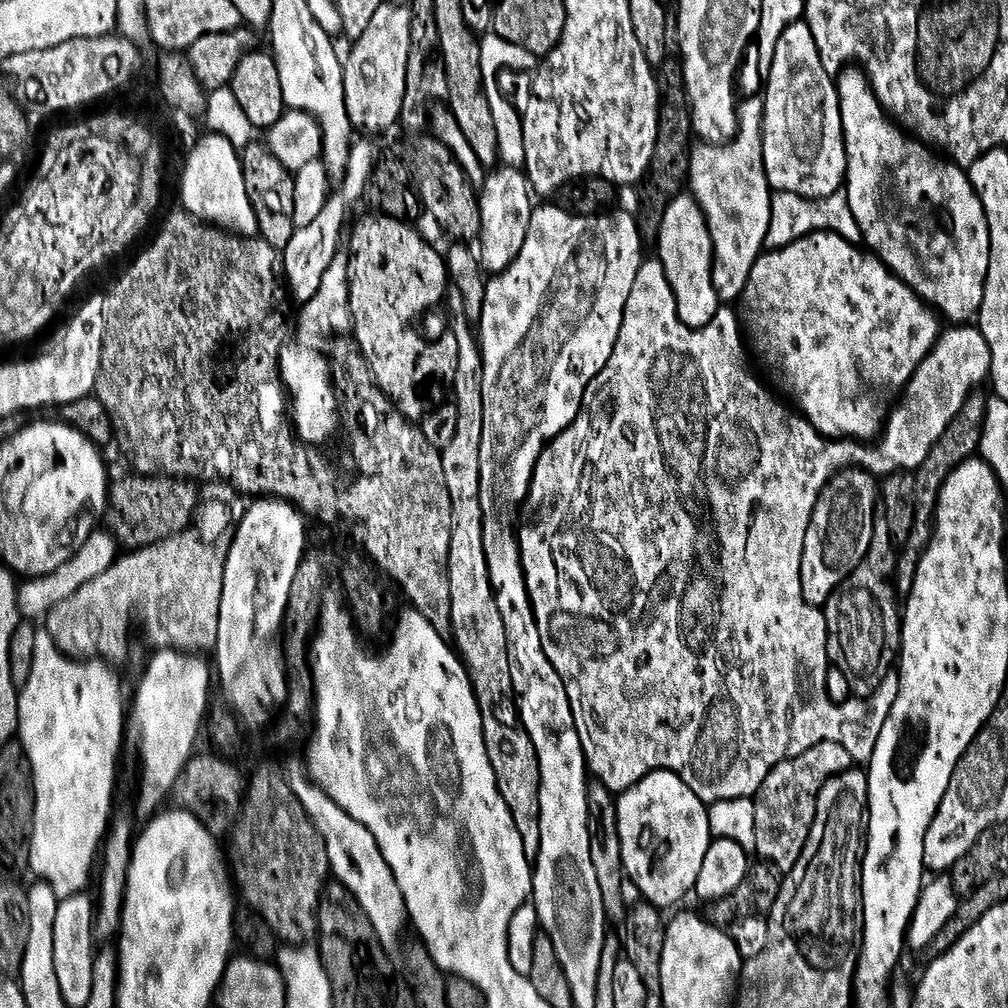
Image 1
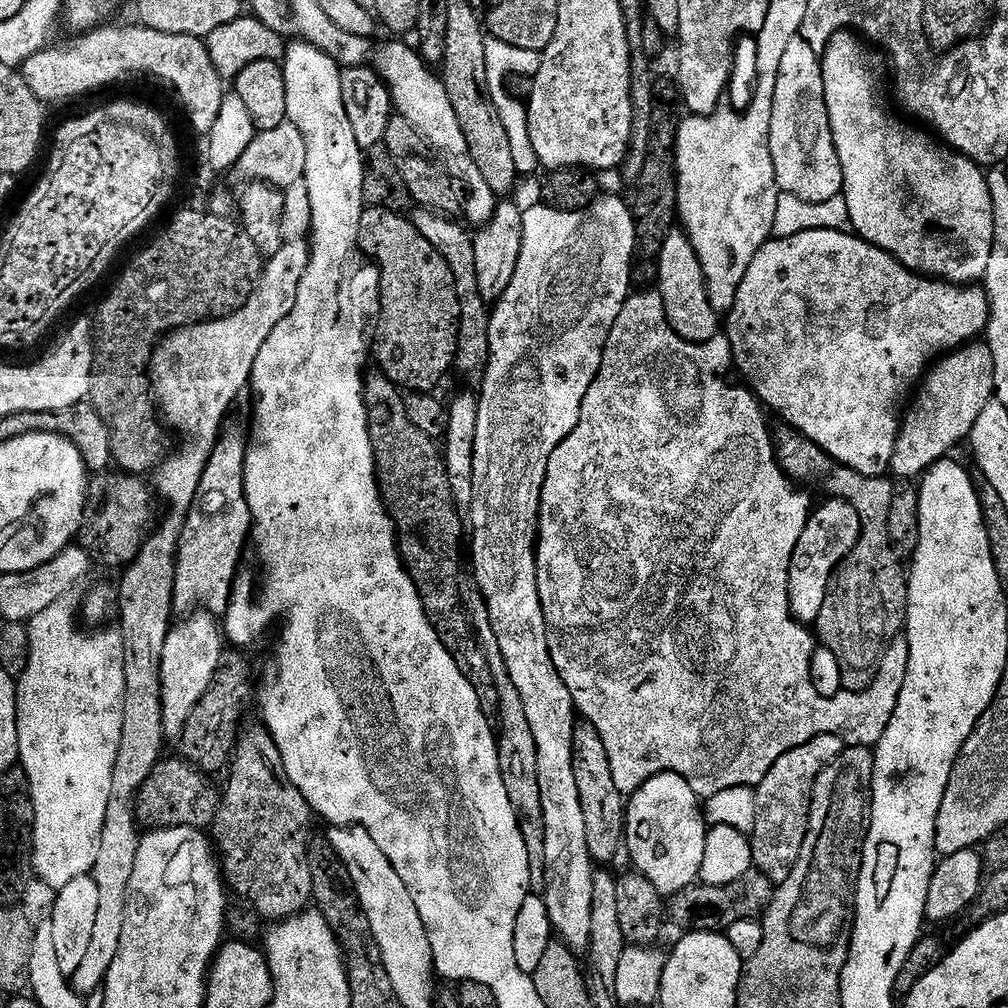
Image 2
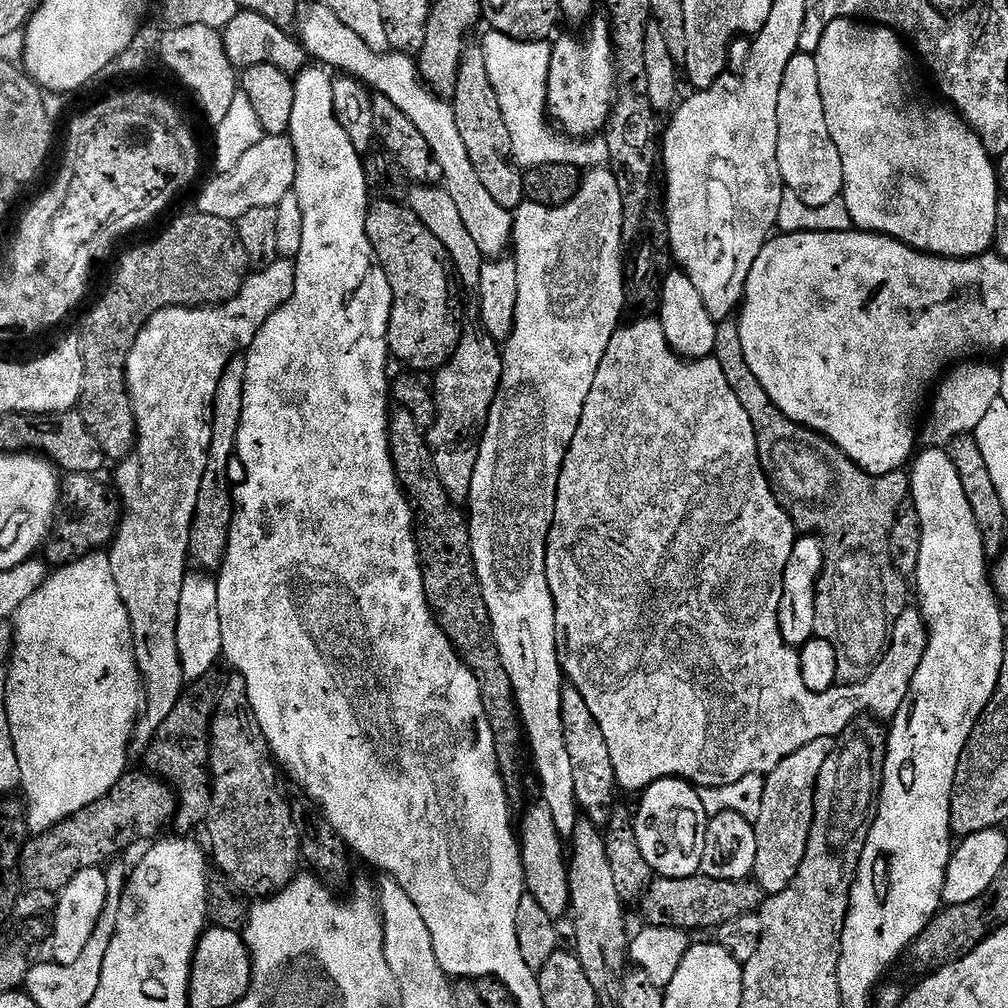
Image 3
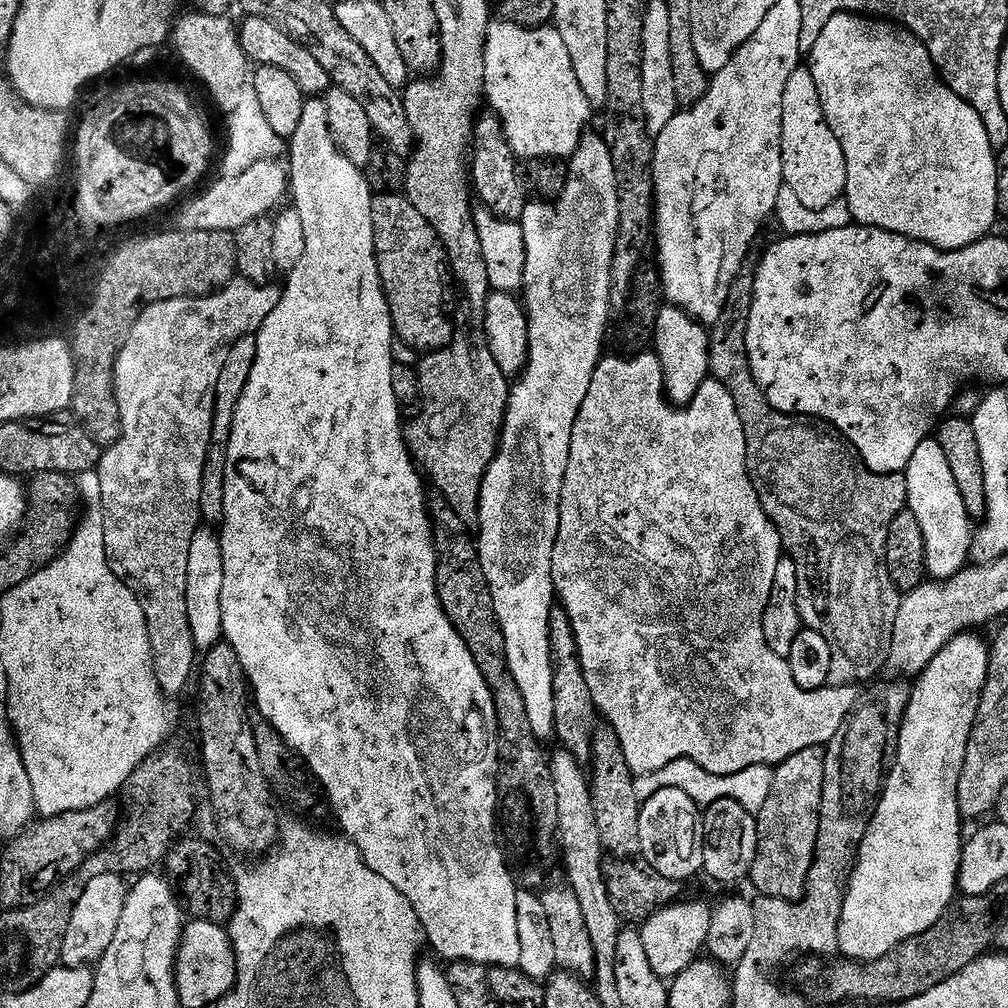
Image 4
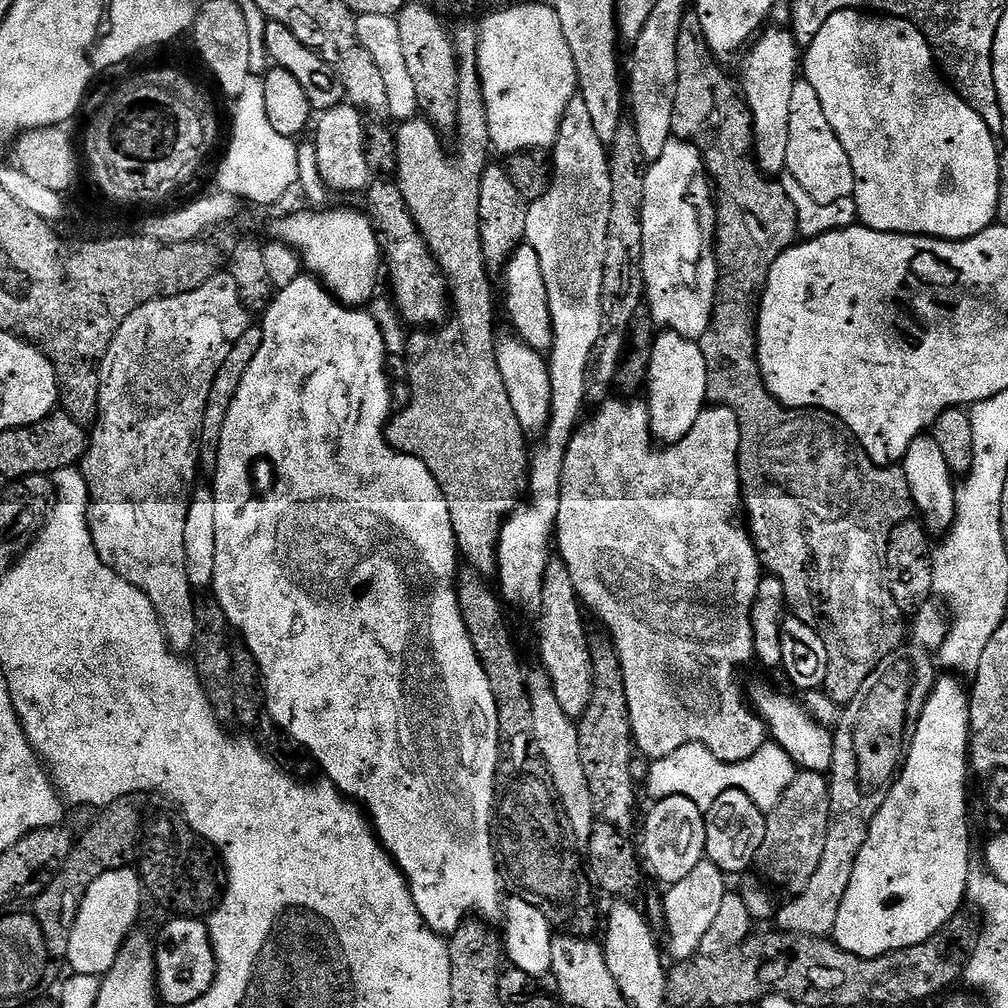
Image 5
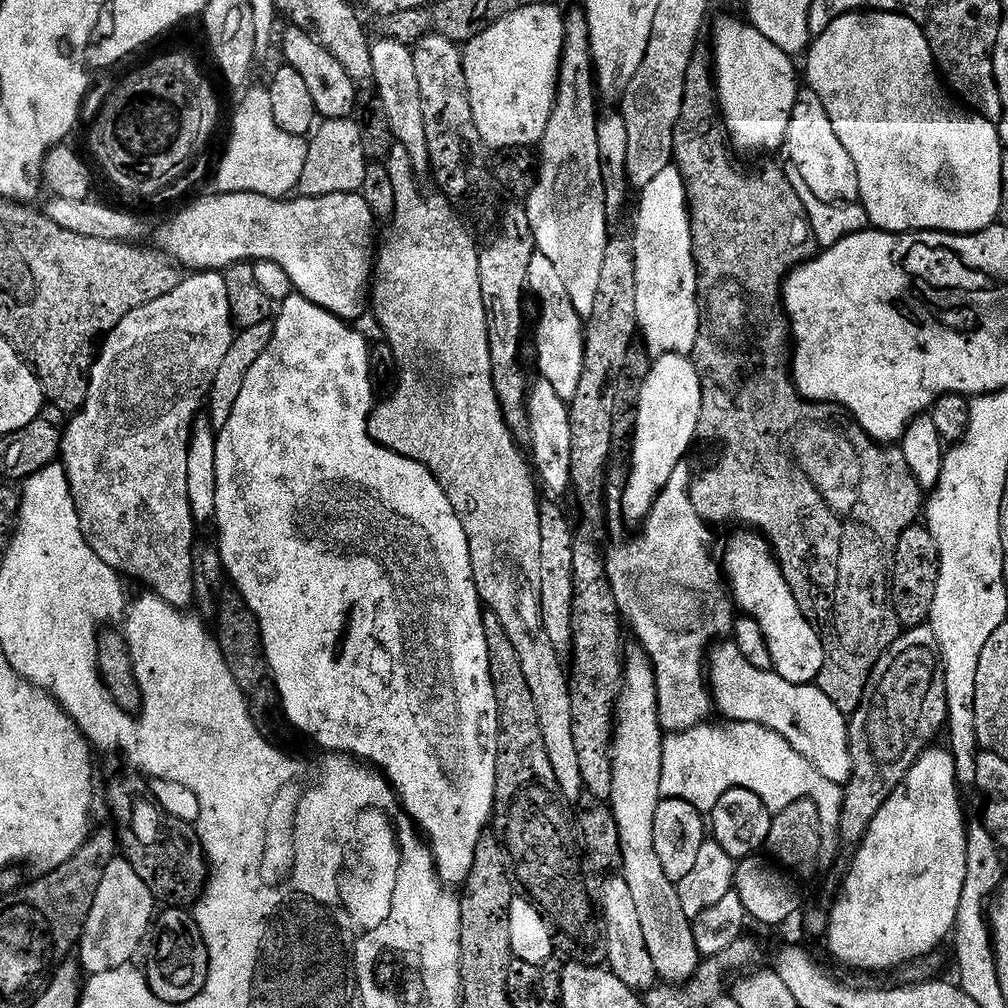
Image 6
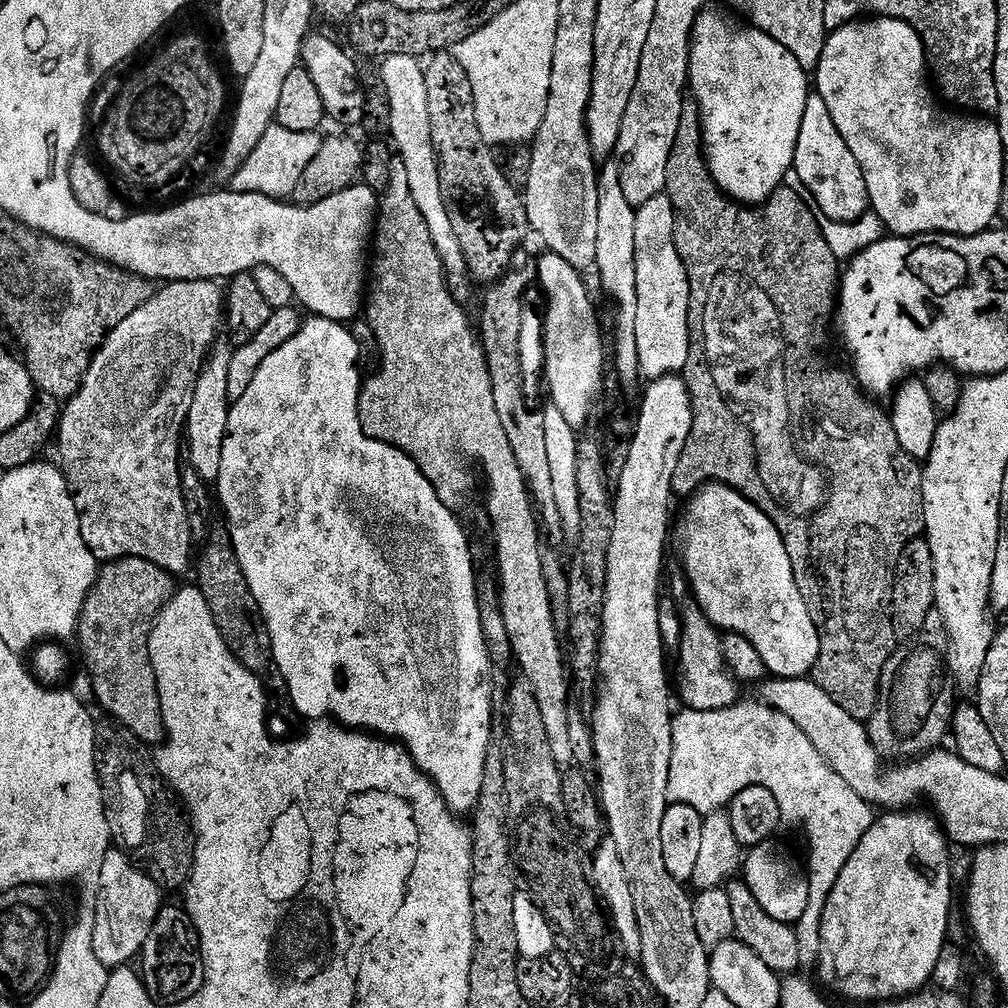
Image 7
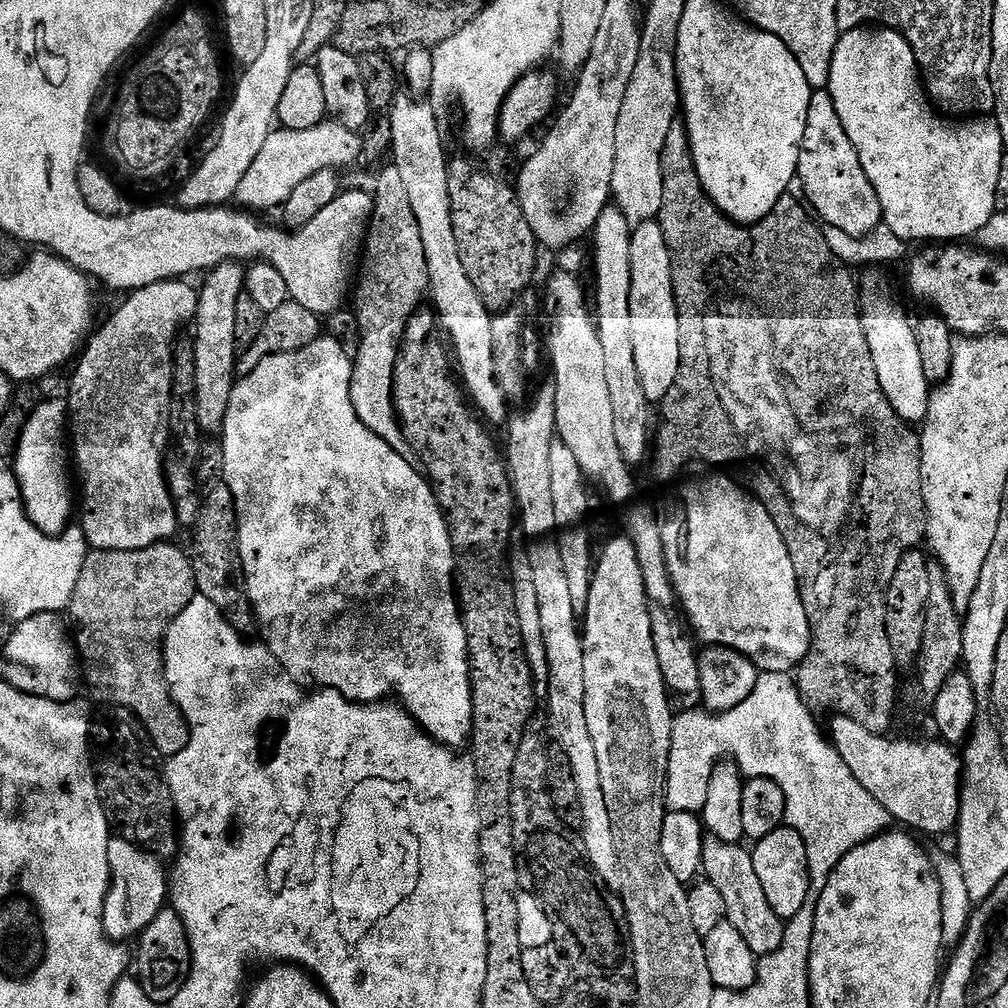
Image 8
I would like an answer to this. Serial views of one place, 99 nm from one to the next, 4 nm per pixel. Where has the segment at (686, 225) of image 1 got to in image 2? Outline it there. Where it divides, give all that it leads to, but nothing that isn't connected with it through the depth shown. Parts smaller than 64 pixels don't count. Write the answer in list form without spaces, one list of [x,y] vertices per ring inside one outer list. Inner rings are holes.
[[[673,230],[664,240],[658,261],[658,291],[673,330],[683,340],[701,344],[717,335],[718,314],[710,306],[708,287],[698,262],[698,254],[683,231]]]

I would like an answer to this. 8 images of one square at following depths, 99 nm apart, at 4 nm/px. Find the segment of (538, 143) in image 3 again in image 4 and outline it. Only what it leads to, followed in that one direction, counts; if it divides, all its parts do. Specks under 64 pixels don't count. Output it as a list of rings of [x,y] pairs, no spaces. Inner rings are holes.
[[[503,18],[493,19],[492,25],[488,27],[488,37],[486,38],[486,78],[484,79],[484,94],[486,104],[491,111],[502,122],[502,126],[506,130],[506,138],[512,147],[512,153],[521,161],[533,160],[534,158],[568,158],[575,152],[580,145],[581,138],[586,134],[584,128],[588,124],[588,119],[594,115],[592,104],[586,98],[586,94],[582,94],[582,86],[578,86],[578,78],[574,78],[574,66],[570,62],[570,53],[566,51],[566,42],[562,42],[562,34],[558,34],[558,30],[554,26],[545,26],[542,28],[523,28],[514,22]]]

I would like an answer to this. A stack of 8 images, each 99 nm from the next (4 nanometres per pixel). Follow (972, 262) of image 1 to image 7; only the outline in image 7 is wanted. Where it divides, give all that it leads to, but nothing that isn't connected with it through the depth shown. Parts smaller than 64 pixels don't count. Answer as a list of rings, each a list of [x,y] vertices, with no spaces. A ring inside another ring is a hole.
[[[881,16],[881,17],[879,17],[879,18],[861,18],[861,19],[858,19],[858,20],[853,20],[853,21],[852,21],[852,23],[850,23],[850,24],[843,24],[843,26],[841,26],[841,27],[840,27],[840,28],[839,28],[839,30],[837,30],[837,32],[834,32],[834,33],[831,33],[831,35],[829,35],[829,37],[828,37],[828,39],[827,39],[827,40],[825,40],[825,42],[824,42],[824,49],[823,49],[823,50],[822,50],[822,58],[821,58],[821,59],[820,59],[820,61],[819,61],[819,62],[818,62],[818,66],[817,66],[817,67],[816,67],[816,71],[815,71],[815,73],[814,73],[814,92],[815,92],[815,95],[818,95],[818,96],[820,96],[820,97],[821,97],[821,98],[822,98],[822,102],[826,102],[826,106],[827,106],[827,107],[828,107],[828,109],[830,109],[830,118],[834,118],[834,126],[838,126],[838,134],[842,134],[842,138],[843,138],[843,139],[844,139],[844,141],[845,141],[845,142],[846,142],[846,146],[850,146],[850,154],[854,154],[854,158],[858,158],[858,166],[862,166],[862,174],[863,174],[863,175],[864,175],[864,181],[865,181],[865,182],[866,182],[866,190],[867,190],[867,191],[868,191],[868,202],[869,202],[869,205],[870,205],[870,208],[871,208],[871,211],[874,211],[874,212],[876,212],[876,214],[877,214],[877,216],[878,216],[878,218],[880,218],[880,219],[881,219],[881,220],[882,220],[882,222],[883,222],[883,223],[884,223],[884,227],[885,227],[885,229],[887,229],[887,231],[888,231],[888,232],[889,232],[889,233],[892,233],[892,234],[895,234],[895,235],[897,235],[897,236],[924,236],[924,235],[925,235],[925,234],[926,234],[926,233],[927,233],[927,232],[942,232],[942,233],[945,233],[945,234],[947,234],[947,235],[949,235],[949,236],[977,236],[977,234],[978,234],[978,233],[980,233],[980,232],[987,232],[987,231],[989,231],[989,229],[991,229],[991,228],[992,228],[992,227],[993,227],[993,224],[992,224],[992,220],[993,220],[993,221],[995,221],[995,220],[996,220],[996,219],[997,219],[997,214],[996,214],[996,211],[997,211],[997,210],[998,210],[998,198],[999,198],[999,197],[1000,197],[1000,195],[1001,195],[1001,194],[1002,194],[1002,174],[1003,174],[1003,173],[1004,173],[1004,171],[1006,171],[1006,164],[1004,164],[1004,152],[1006,152],[1006,146],[1005,146],[1005,144],[1004,144],[1004,143],[1003,143],[1003,142],[1002,142],[1002,134],[1001,134],[1001,133],[1000,133],[1000,125],[999,125],[999,123],[996,123],[996,122],[993,122],[993,121],[992,121],[992,124],[991,124],[991,122],[990,122],[990,121],[988,121],[988,120],[991,120],[991,119],[988,119],[988,118],[981,118],[981,117],[980,117],[980,116],[979,116],[979,115],[976,115],[976,114],[957,114],[957,113],[956,113],[956,112],[955,112],[955,111],[952,111],[952,112],[953,112],[953,113],[952,113],[952,112],[943,112],[943,110],[942,110],[942,109],[940,109],[940,108],[939,108],[939,106],[938,106],[938,105],[936,105],[936,100],[937,100],[937,97],[936,97],[936,96],[935,96],[935,95],[934,95],[934,92],[933,92],[933,96],[934,96],[934,97],[932,97],[932,92],[931,92],[931,90],[930,90],[930,89],[928,89],[928,80],[929,80],[929,84],[930,84],[930,69],[929,69],[929,67],[928,67],[928,57],[927,57],[927,56],[925,56],[925,54],[924,54],[924,43],[923,43],[923,42],[922,42],[922,38],[921,38],[921,37],[920,37],[920,35],[919,35],[919,34],[918,34],[918,33],[917,33],[917,32],[915,32],[915,30],[913,30],[913,28],[911,28],[911,26],[909,26],[909,24],[907,24],[907,23],[906,23],[906,22],[902,22],[902,21],[901,21],[901,20],[891,20],[891,19],[890,19],[890,17],[889,17],[889,16]]]

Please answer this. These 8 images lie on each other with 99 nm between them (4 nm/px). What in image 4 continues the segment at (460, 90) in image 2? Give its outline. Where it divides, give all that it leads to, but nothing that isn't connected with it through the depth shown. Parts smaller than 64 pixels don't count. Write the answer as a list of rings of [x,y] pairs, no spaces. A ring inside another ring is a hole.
[[[495,114],[481,115],[472,127],[470,184],[483,207],[498,218],[519,221],[526,207],[526,193],[520,182],[518,157],[512,153],[506,130]]]

